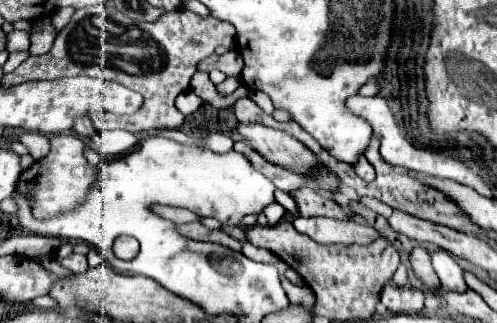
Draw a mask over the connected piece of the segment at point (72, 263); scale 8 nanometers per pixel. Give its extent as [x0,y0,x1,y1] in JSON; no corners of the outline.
[61,252,89,274]

